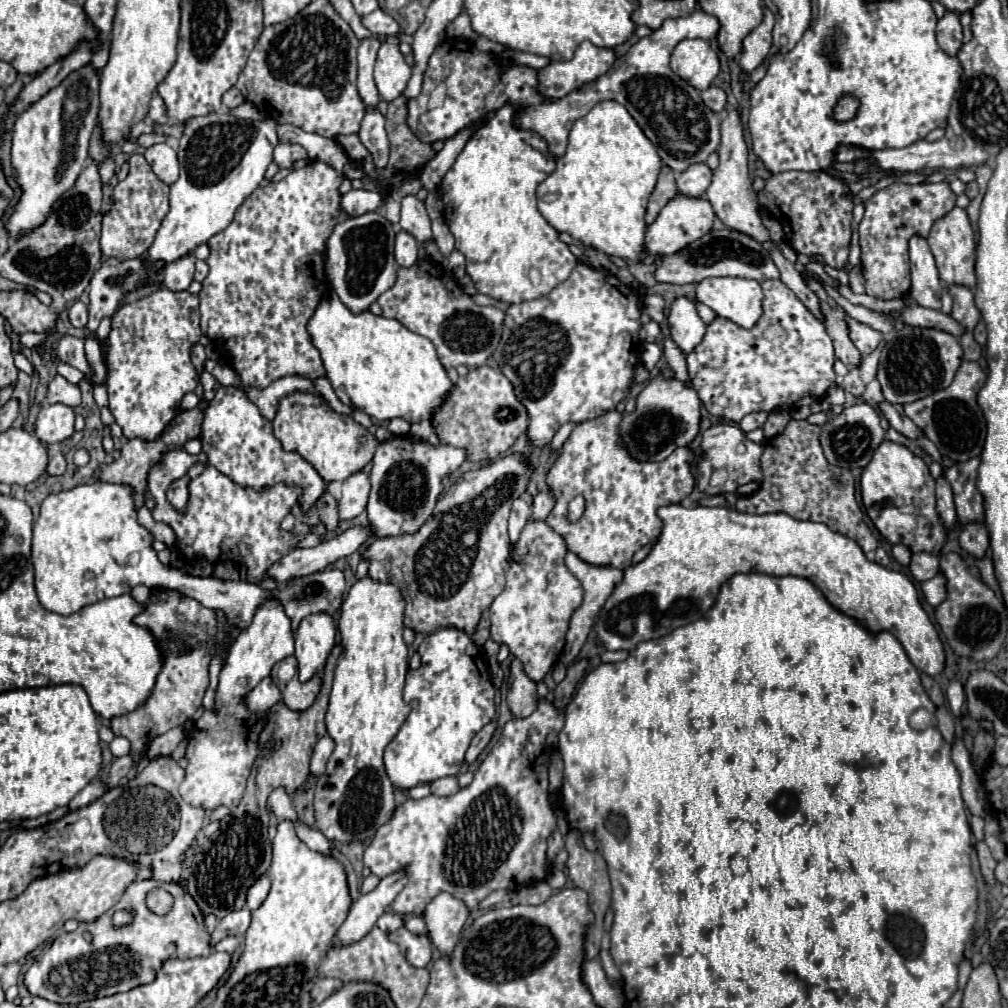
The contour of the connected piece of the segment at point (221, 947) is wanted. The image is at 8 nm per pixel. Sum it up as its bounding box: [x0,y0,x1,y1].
[216,936,242,952]

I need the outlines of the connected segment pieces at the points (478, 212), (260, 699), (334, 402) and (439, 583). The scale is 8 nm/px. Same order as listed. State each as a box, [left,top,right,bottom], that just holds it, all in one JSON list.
[[440,104,578,304],[244,676,280,714],[312,378,354,414],[360,454,530,634]]

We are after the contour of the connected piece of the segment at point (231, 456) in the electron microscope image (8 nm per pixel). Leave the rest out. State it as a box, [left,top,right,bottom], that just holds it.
[202,386,328,512]

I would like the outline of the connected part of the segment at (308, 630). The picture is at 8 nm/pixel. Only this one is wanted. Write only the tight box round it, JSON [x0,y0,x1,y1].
[294,614,336,682]

